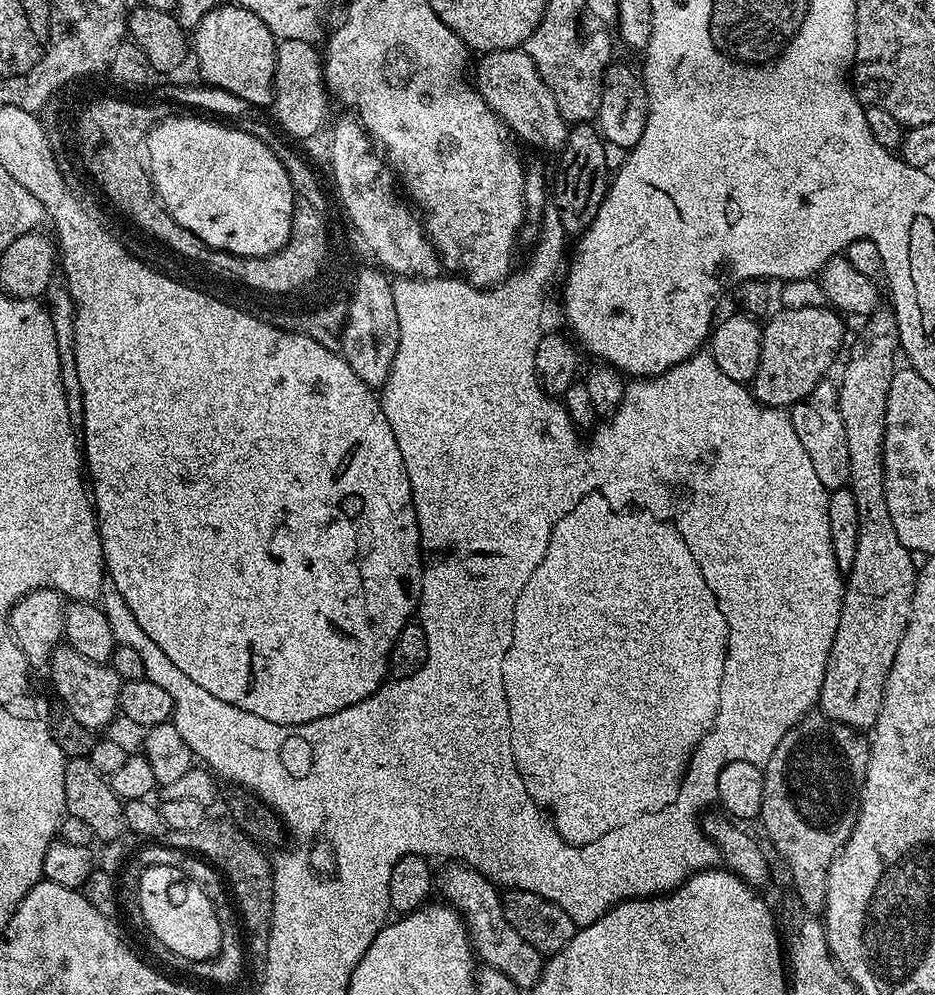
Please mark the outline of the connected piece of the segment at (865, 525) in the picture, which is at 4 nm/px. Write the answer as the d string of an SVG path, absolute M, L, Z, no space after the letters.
M880 306L871 316L863 321L864 329L856 336L856 341L847 349L848 361L844 364L844 377L838 380L838 391L836 393L836 405L842 414L842 427L846 429L846 446L850 446L850 479L846 487L854 494L854 506L858 510L858 538L854 550L854 562L851 568L847 569L844 581L844 597L842 598L842 610L838 614L838 630L834 634L834 646L830 646L830 658L826 662L826 678L822 678L822 690L818 701L819 711L823 712L829 720L838 724L846 724L849 728L857 730L871 729L878 718L878 710L882 710L882 694L886 686L886 678L890 674L890 666L894 662L894 654L898 654L898 642L902 642L902 634L906 634L906 626L910 622L910 610L914 602L914 586L916 585L916 573L918 564L913 553L909 552L906 546L902 546L902 538L898 538L898 530L894 530L894 518L890 518L890 506L886 506L886 470L884 469L884 439L886 438L886 398L890 398L890 386L892 376L898 371L896 356L900 352L900 335L898 334L898 322L896 314L891 307Z

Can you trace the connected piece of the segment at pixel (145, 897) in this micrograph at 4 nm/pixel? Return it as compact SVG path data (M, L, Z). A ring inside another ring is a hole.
M150 865L139 873L136 900L140 903L140 916L152 936L176 956L191 962L214 960L222 946L222 926L216 908L206 898L202 886L174 866Z

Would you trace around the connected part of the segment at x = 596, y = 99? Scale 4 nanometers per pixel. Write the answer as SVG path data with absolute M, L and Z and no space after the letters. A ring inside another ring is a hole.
M529 38L522 46L522 51L534 62L542 82L554 94L558 102L558 114L569 125L586 124L596 120L602 106L602 82L604 71L613 63L614 52L588 52L586 56L556 56L556 48L548 48L546 38Z

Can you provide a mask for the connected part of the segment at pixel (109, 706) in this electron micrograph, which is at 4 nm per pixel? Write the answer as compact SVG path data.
M57 646L52 651L52 659L46 665L46 672L52 675L52 688L64 703L63 711L78 722L82 722L82 726L99 730L118 716L122 681L111 663L90 662L90 658L82 658L78 650Z

